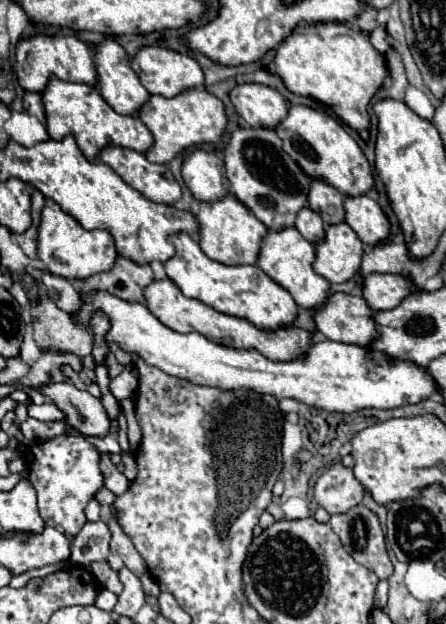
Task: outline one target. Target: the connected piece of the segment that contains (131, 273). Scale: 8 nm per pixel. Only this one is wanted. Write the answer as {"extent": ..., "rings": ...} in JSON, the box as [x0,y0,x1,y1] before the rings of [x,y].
{"extent":[80,257,154,303],"rings":[[[118,257],[116,265],[108,271],[108,273],[100,273],[100,275],[92,275],[88,279],[82,281],[80,291],[82,293],[90,293],[94,289],[104,289],[124,301],[134,301],[134,303],[146,303],[142,291],[148,283],[154,281],[152,269],[150,265],[136,265],[130,259]]]}

